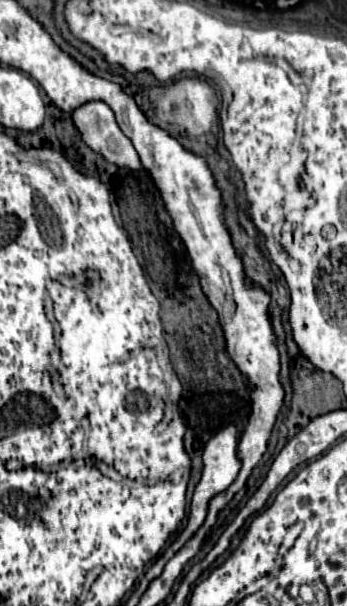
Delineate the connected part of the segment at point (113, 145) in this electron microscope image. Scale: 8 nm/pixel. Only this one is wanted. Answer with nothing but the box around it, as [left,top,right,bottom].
[72,100,142,170]

